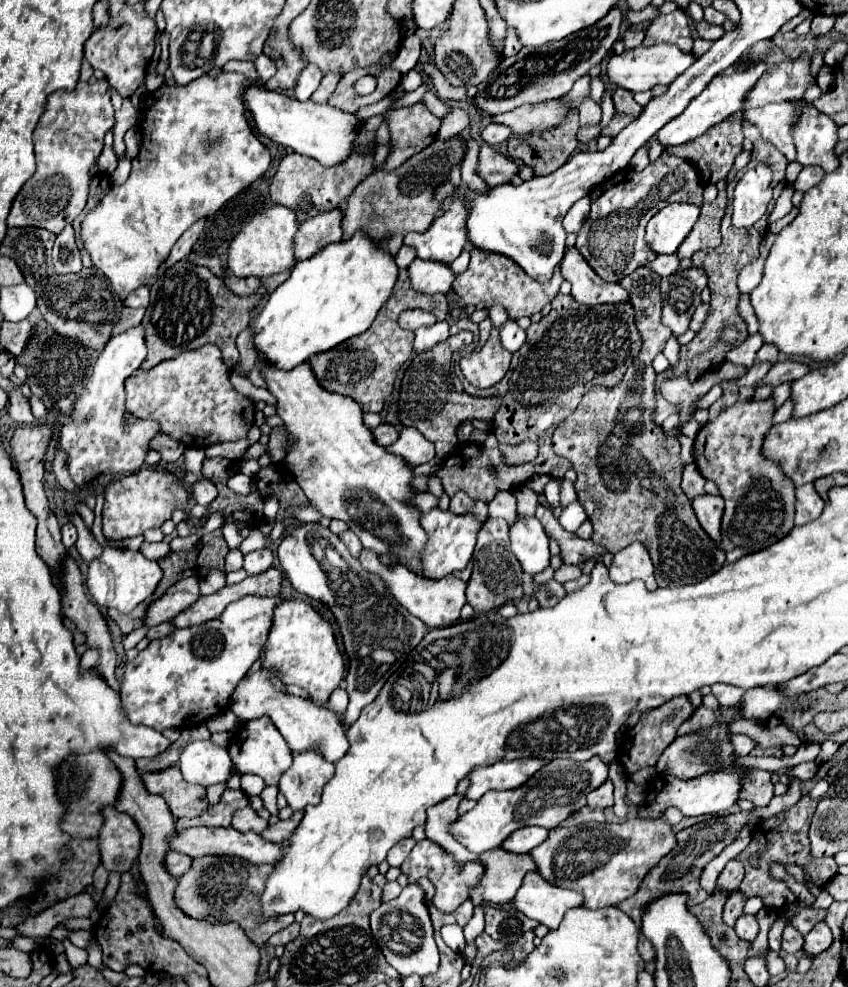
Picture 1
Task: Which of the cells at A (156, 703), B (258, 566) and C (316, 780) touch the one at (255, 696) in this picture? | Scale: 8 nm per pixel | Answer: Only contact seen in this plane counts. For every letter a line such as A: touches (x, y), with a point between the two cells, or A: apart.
A: touches (234, 691)
B: apart
C: touches (315, 753)

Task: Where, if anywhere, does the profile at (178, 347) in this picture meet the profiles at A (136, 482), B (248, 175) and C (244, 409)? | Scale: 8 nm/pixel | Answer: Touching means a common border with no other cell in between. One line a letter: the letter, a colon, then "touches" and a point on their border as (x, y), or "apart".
A: apart
B: touches (155, 278)
C: touches (192, 349)

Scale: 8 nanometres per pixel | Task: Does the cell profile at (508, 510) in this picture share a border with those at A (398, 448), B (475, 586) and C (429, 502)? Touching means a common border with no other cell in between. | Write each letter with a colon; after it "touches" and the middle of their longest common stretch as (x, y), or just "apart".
A: apart
B: touches (499, 517)
C: apart

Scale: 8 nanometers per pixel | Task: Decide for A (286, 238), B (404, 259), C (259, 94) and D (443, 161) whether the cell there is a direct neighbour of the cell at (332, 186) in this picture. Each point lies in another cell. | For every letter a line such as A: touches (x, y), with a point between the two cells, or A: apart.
A: touches (289, 209)
B: apart
C: touches (319, 160)
D: touches (356, 185)

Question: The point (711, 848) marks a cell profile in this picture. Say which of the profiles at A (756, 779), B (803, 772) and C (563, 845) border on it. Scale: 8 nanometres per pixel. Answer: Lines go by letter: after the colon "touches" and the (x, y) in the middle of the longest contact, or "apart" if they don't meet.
A: touches (766, 805)
B: touches (797, 777)
C: touches (649, 870)

